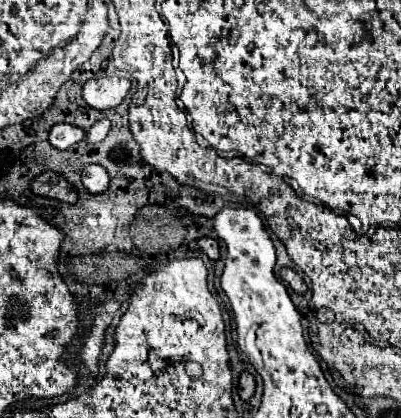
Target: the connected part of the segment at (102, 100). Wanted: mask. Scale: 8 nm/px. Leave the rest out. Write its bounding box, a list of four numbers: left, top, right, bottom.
[82,77,130,111]

